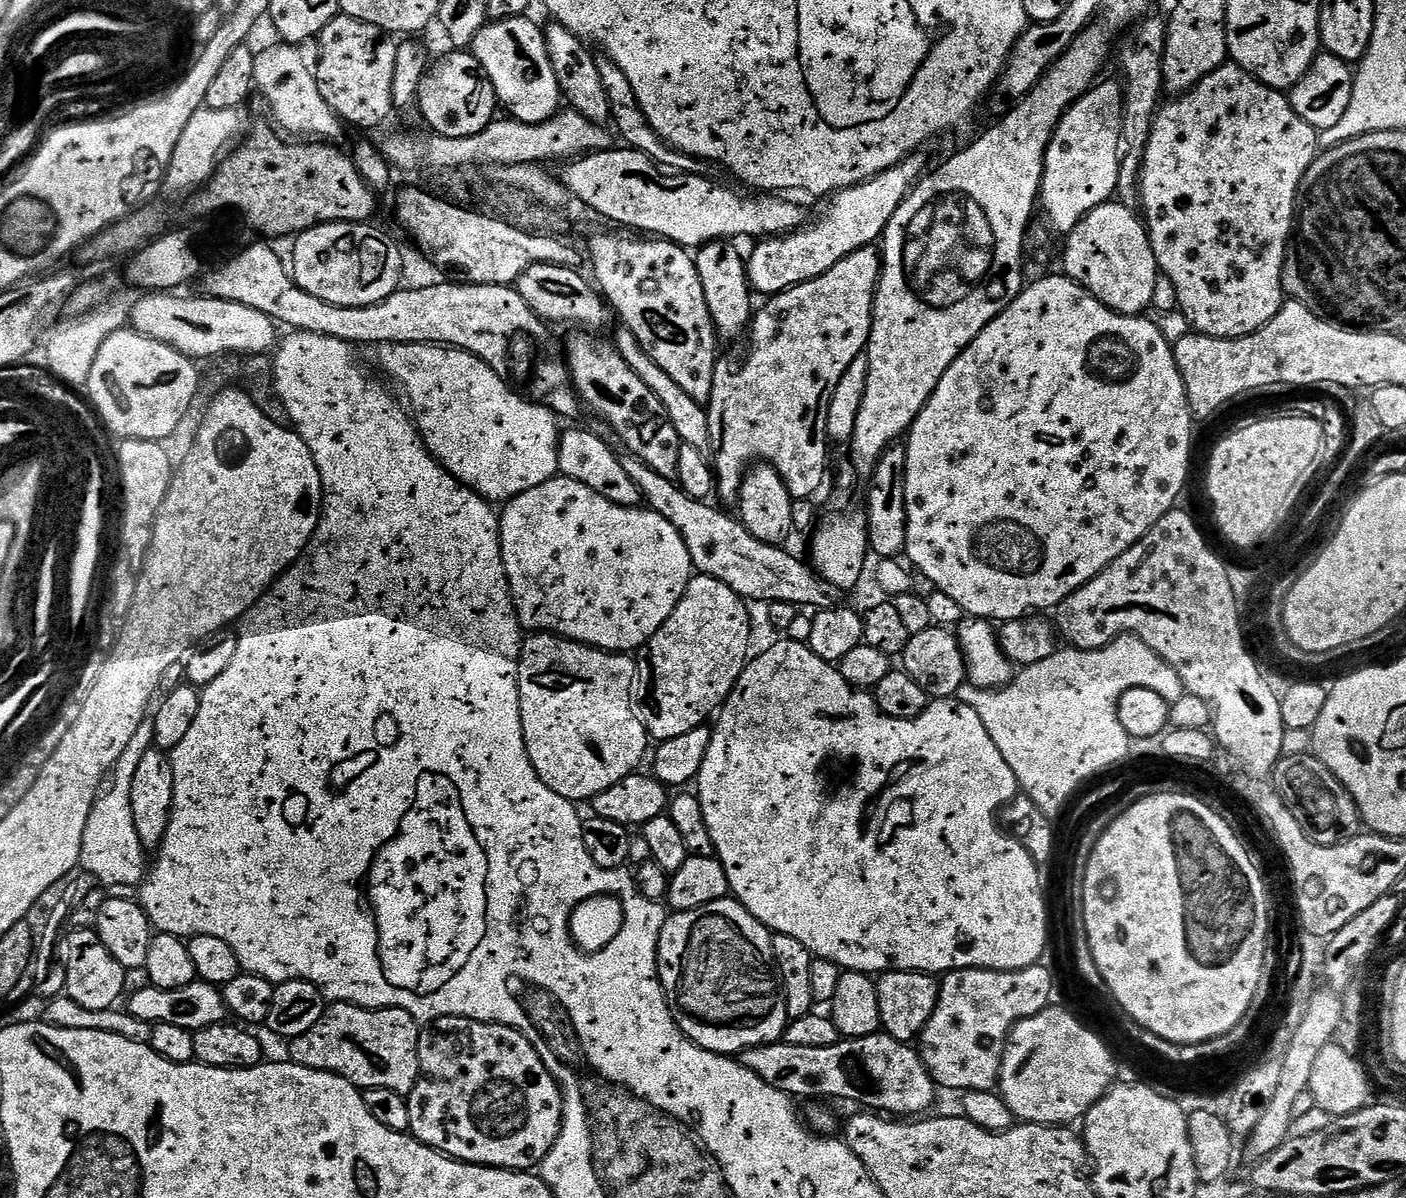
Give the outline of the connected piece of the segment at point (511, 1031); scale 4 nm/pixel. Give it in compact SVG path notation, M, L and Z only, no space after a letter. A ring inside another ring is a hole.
M447 1016L441 1020L433 1020L421 1031L420 1076L416 1080L414 1090L408 1093L406 1099L410 1110L410 1132L417 1140L443 1152L445 1156L451 1156L453 1160L463 1160L466 1164L486 1164L490 1168L535 1169L554 1146L564 1121L564 1093L560 1090L560 1083L550 1074L550 1070L546 1070L542 1058L536 1053L531 1042L516 1028L505 1024L487 1024L465 1016Z

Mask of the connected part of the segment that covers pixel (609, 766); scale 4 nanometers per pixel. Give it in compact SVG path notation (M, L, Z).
M537 632L529 635L520 645L520 717L522 718L522 730L524 741L530 762L534 770L540 775L540 780L550 786L562 798L573 802L591 802L602 790L610 790L618 782L633 775L644 756L644 751L650 745L650 737L647 728L644 727L643 719L636 717L636 708L632 705L632 683L638 680L638 664L631 655L619 652L605 652L602 648L589 648L587 644L580 644L577 640L568 640L564 636L554 636L550 632Z

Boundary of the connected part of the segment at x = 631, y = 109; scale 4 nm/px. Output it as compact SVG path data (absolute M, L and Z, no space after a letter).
M607 58L597 59L598 74L602 74L602 86L606 86L606 96L610 102L611 121L616 124L614 132L617 137L621 136L623 143L636 152L646 154L664 168L671 168L673 172L685 172L695 176L711 177L714 172L713 165L707 160L699 160L697 156L688 156L684 152L677 152L676 149L669 146L667 142L652 129L642 106L638 102L638 94L634 94L634 86L630 86L630 78L618 70L618 66L612 60Z

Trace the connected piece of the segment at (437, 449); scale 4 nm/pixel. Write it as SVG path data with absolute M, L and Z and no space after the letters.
M382 344L378 352L381 366L404 387L408 395L407 403L424 445L440 467L445 468L455 480L472 488L489 502L507 502L558 475L562 424L556 413L544 404L529 400L508 381L494 374L486 362L469 352L438 344Z

